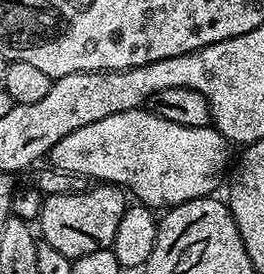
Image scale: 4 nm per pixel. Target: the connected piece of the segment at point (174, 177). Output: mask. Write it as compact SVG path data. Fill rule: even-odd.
M139 109L137 111L125 111L124 113L112 113L108 117L104 117L100 121L92 121L92 125L84 125L80 129L76 129L72 133L68 133L68 137L64 137L60 141L56 141L56 145L50 148L48 156L49 162L56 170L67 170L69 173L87 174L88 177L94 181L101 181L106 185L113 185L125 189L131 196L134 195L135 200L141 201L145 206L151 209L169 209L180 205L181 203L187 203L193 199L205 199L213 196L214 191L218 186L223 183L228 175L228 168L230 163L230 150L232 150L232 144L230 140L225 139L222 136L221 131L217 127L211 125L209 127L189 127L188 125L176 125L176 121L164 121L164 117L156 117L149 109Z

